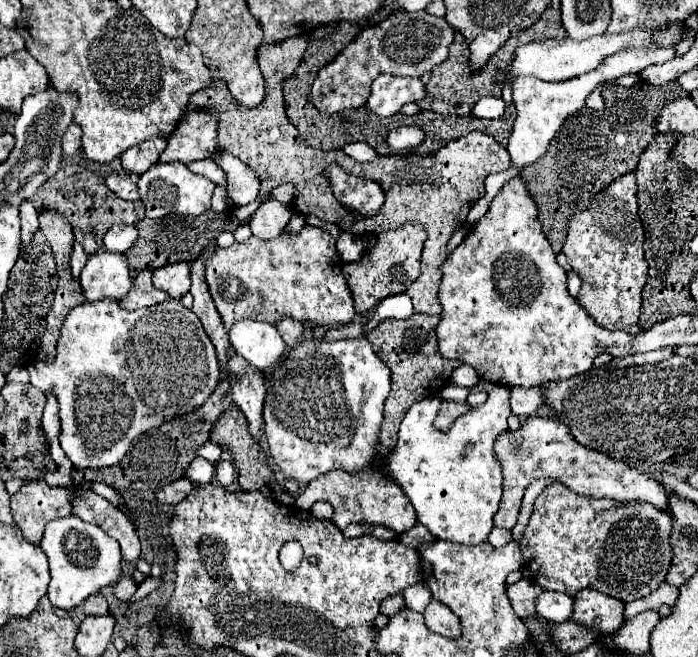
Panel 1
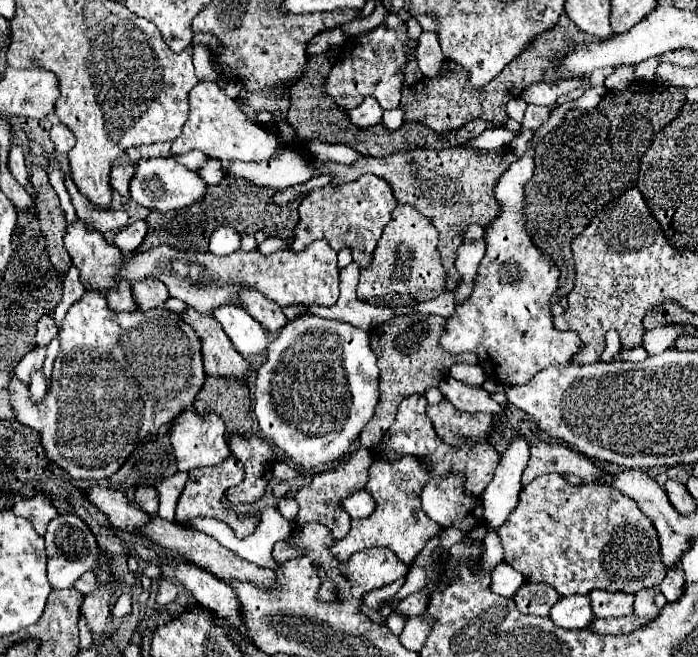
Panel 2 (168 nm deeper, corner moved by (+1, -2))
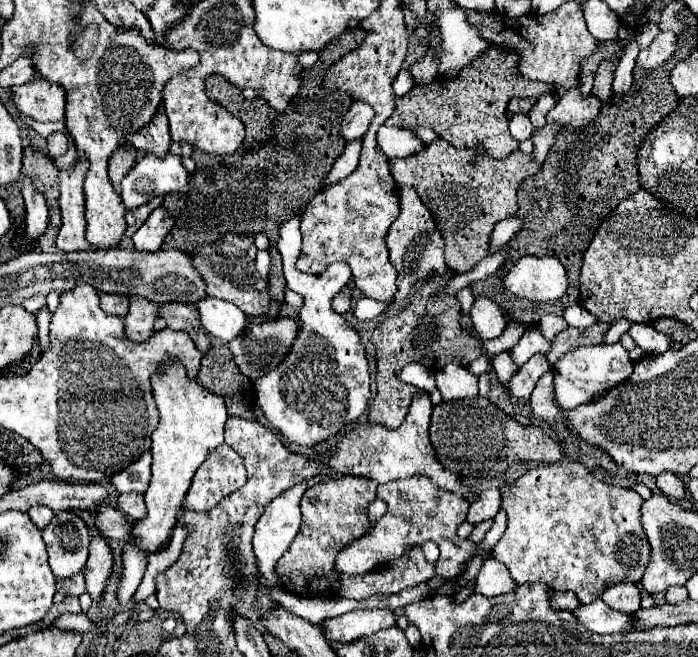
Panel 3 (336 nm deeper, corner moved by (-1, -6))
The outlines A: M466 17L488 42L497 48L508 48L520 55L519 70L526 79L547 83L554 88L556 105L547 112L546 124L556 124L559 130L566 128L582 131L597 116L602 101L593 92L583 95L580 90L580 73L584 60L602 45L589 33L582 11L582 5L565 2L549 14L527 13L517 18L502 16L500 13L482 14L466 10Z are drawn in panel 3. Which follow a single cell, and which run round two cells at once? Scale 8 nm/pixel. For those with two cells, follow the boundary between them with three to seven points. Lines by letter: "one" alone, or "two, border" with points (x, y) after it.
A: one

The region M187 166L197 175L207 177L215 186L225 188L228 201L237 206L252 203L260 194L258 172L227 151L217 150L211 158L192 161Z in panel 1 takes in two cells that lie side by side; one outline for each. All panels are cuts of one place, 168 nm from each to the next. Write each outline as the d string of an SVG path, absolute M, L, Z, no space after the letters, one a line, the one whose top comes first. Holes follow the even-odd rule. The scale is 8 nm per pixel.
M217 150L211 159L224 171L228 201L241 206L248 205L258 198L261 177L255 169L227 151Z
M211 158L192 161L188 163L187 166L190 171L193 171L197 175L207 177L215 186L226 188L226 176L224 175L224 171L222 171Z

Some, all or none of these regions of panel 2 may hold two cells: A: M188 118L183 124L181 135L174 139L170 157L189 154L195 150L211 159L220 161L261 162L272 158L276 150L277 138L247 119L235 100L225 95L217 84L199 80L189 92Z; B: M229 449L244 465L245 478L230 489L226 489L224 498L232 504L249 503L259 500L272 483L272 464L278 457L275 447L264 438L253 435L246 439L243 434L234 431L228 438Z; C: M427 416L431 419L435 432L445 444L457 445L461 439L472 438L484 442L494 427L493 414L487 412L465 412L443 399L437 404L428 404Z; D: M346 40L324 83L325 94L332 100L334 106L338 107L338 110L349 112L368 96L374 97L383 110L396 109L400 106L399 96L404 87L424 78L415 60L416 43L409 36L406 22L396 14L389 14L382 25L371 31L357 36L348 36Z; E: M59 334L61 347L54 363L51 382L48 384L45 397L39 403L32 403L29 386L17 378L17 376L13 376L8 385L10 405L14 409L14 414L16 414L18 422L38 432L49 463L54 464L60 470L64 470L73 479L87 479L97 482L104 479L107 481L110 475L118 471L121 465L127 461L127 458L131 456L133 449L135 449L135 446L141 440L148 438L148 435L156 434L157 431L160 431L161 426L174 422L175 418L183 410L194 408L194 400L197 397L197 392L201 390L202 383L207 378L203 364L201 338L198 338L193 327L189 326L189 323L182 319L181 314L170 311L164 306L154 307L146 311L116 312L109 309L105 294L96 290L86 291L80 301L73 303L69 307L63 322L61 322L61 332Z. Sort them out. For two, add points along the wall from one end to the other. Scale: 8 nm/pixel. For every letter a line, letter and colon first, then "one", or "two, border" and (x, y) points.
A: one
B: one
C: one
D: two, border (414, 59), (405, 67), (403, 76), (403, 84), (405, 86)
E: one

